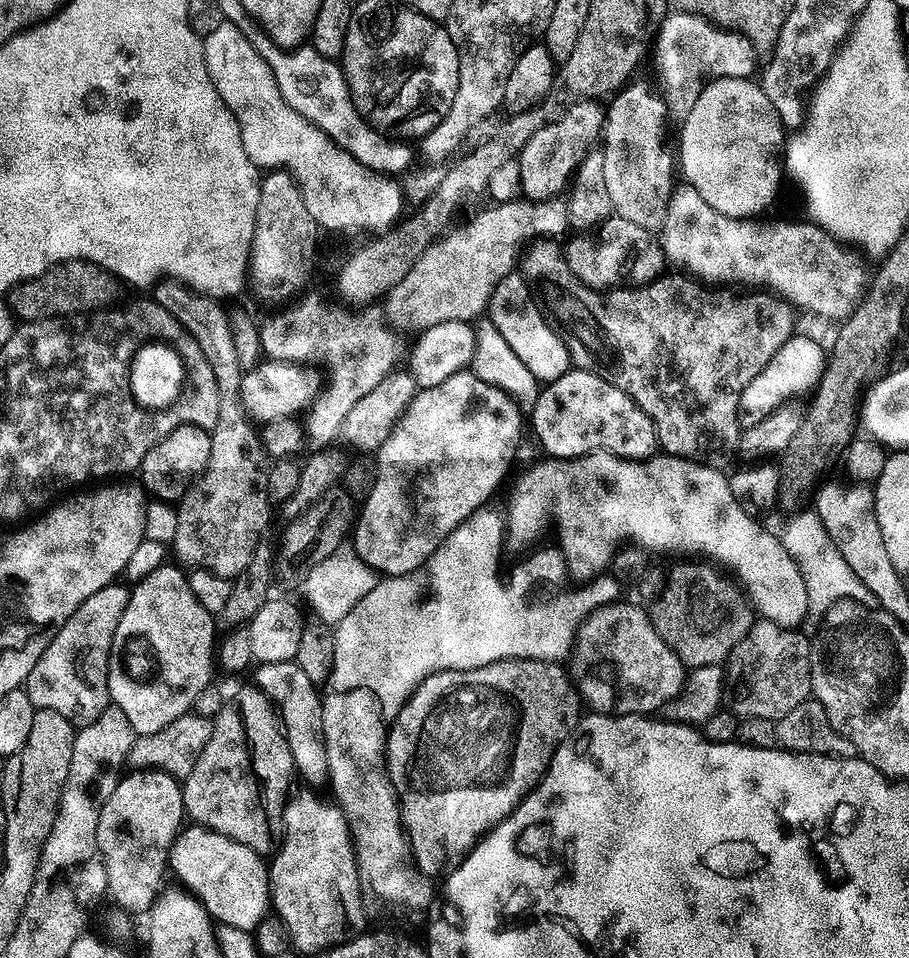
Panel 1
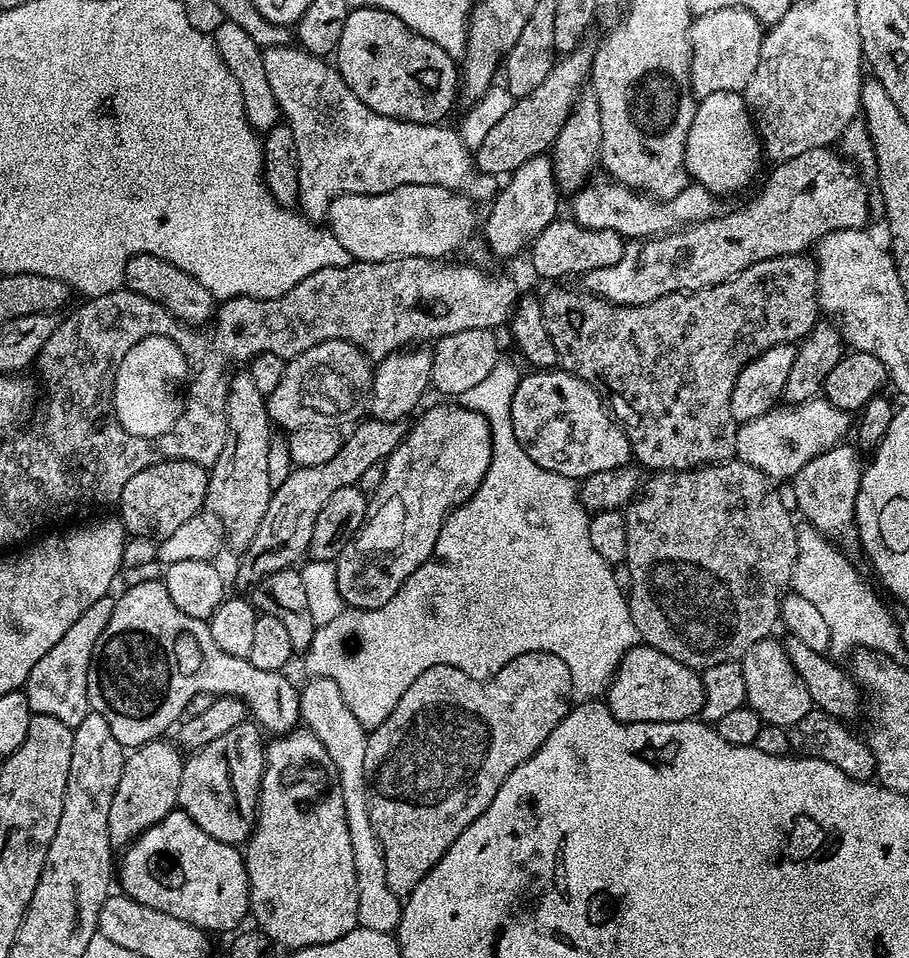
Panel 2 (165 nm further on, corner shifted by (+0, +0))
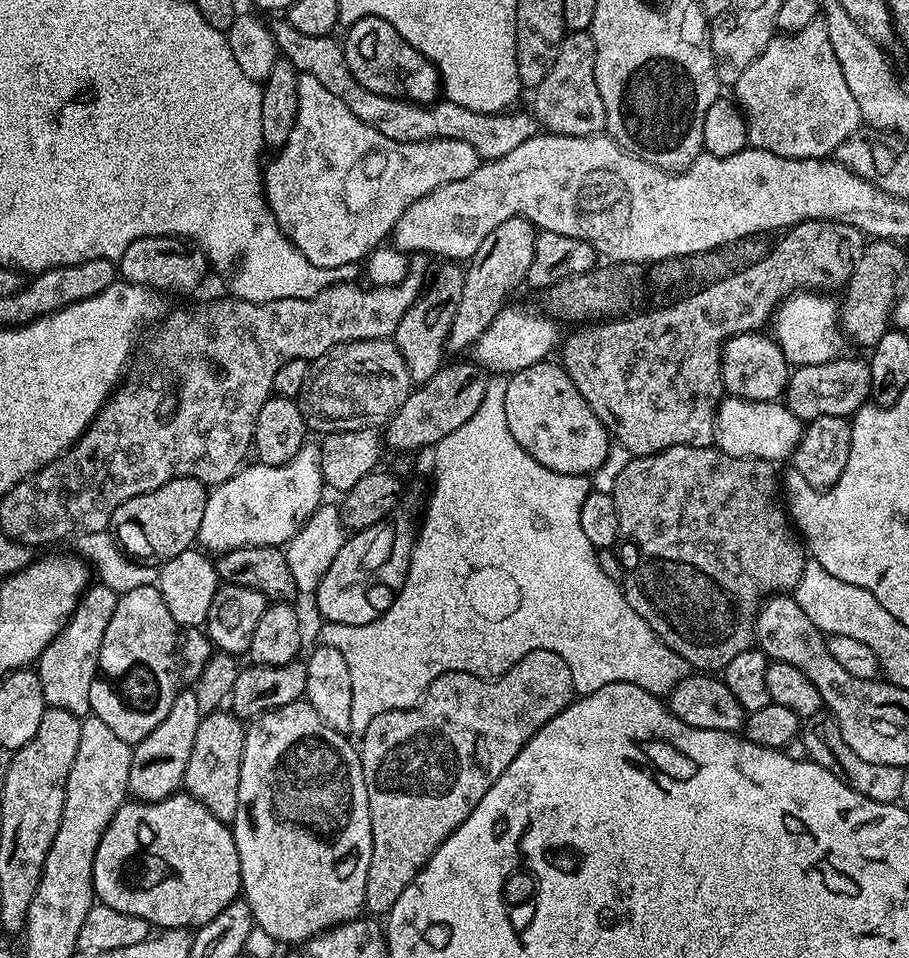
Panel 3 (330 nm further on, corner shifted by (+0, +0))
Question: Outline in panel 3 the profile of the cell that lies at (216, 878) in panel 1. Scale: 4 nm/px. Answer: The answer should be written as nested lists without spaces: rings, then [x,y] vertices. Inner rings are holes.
[[[177,794],[168,796],[164,800],[159,800],[153,804],[147,802],[126,802],[114,814],[110,826],[102,834],[102,840],[98,842],[98,850],[94,854],[94,870],[92,871],[92,890],[95,899],[99,903],[110,906],[110,910],[122,910],[122,914],[130,914],[134,918],[142,918],[150,926],[157,924],[157,929],[171,930],[173,928],[183,928],[185,930],[195,930],[201,928],[210,918],[216,917],[220,911],[226,910],[230,902],[234,902],[241,895],[240,887],[240,863],[238,862],[238,850],[234,846],[234,838],[229,825],[223,824],[202,802],[198,802],[194,797],[187,794]]]

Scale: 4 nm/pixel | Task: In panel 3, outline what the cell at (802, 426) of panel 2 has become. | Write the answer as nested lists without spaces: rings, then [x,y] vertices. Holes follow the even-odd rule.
[[[725,395],[716,410],[716,438],[715,447],[721,452],[730,454],[734,458],[753,456],[756,460],[769,462],[787,461],[795,452],[800,437],[804,435],[805,425],[797,418],[788,405],[774,400],[743,400],[737,396]]]

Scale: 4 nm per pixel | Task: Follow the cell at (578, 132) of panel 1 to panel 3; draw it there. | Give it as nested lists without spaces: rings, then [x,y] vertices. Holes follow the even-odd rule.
[[[524,216],[506,218],[502,226],[490,230],[482,241],[482,246],[470,257],[464,273],[462,286],[462,302],[458,302],[458,310],[454,314],[454,322],[450,326],[450,334],[446,345],[447,351],[464,352],[475,345],[478,338],[494,322],[496,315],[509,303],[508,295],[519,284],[523,285],[528,279],[530,261],[534,259],[534,246],[538,229]]]

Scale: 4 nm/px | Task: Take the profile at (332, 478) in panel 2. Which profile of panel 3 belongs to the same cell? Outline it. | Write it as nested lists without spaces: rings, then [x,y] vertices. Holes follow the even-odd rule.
[[[475,362],[469,364],[445,363],[425,384],[419,385],[402,402],[398,414],[394,414],[382,432],[385,445],[392,447],[393,453],[413,452],[418,448],[431,449],[446,434],[454,434],[458,426],[463,426],[474,410],[478,410],[483,395],[490,387],[490,376],[485,369]]]

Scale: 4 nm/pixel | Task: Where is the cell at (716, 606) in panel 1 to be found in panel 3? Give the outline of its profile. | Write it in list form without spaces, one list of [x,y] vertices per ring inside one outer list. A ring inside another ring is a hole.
[[[683,444],[670,446],[658,454],[629,459],[612,487],[611,495],[614,506],[617,507],[618,526],[622,545],[624,544],[624,549],[620,552],[620,564],[624,567],[622,587],[626,602],[630,602],[632,609],[656,631],[656,637],[663,644],[670,646],[674,654],[678,654],[689,666],[701,673],[719,673],[733,658],[738,658],[738,654],[753,647],[756,639],[756,613],[759,612],[762,601],[773,594],[791,593],[804,573],[806,548],[782,503],[776,468],[775,463],[756,460],[753,456],[734,458],[715,446],[695,448],[693,444]]]

